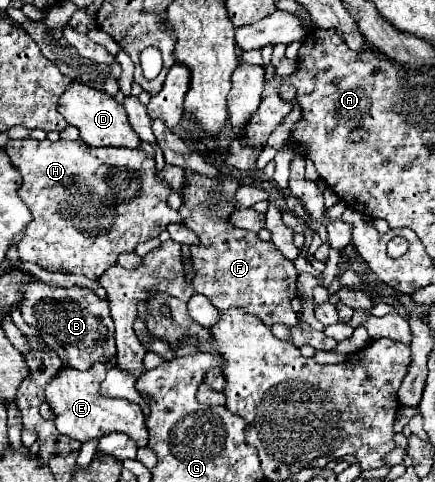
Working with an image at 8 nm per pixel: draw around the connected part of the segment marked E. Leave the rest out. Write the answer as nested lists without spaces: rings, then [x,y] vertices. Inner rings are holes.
[[[97,361],[87,371],[75,371],[75,369],[69,369],[67,365],[61,365],[61,367],[63,367],[63,373],[57,375],[55,381],[51,381],[45,387],[45,399],[51,405],[51,409],[57,413],[55,425],[63,435],[85,443],[89,439],[97,439],[107,433],[119,431],[119,433],[127,433],[129,437],[133,437],[139,447],[147,447],[149,435],[143,423],[141,407],[131,401],[101,397],[101,381],[105,379],[105,373],[107,373],[105,363]]]

